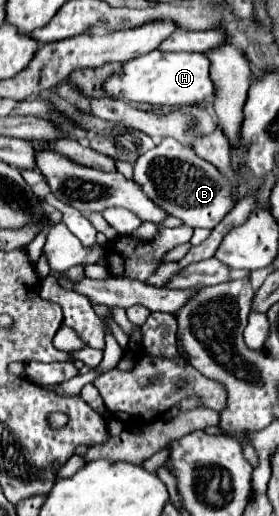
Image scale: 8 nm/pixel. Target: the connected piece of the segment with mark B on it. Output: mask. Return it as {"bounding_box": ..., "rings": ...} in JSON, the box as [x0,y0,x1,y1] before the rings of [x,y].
{"bounding_box":[134,138,232,228],"rings":[[[164,138],[156,148],[148,150],[146,154],[142,154],[136,164],[134,164],[134,180],[144,188],[144,192],[148,192],[148,198],[154,200],[156,204],[160,204],[160,208],[164,208],[170,216],[180,218],[184,224],[196,228],[214,228],[232,208],[232,200],[230,200],[230,184],[228,180],[208,162],[200,160],[190,148],[184,148],[182,144],[178,144],[172,138]]]}

